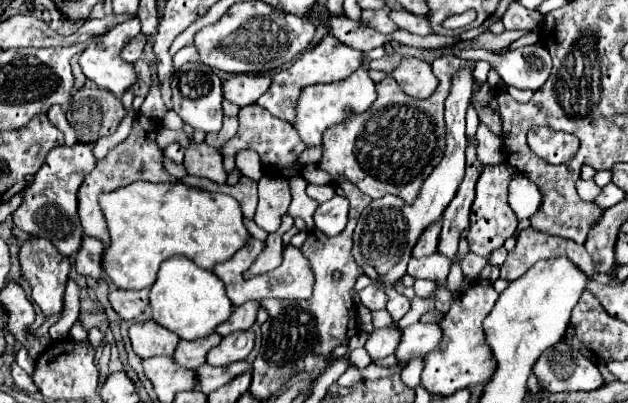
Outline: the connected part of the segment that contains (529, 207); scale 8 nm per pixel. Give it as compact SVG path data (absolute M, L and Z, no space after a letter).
M516 174L510 180L510 192L508 192L508 204L514 210L518 220L530 218L542 202L542 194L538 186L526 176L526 174Z

